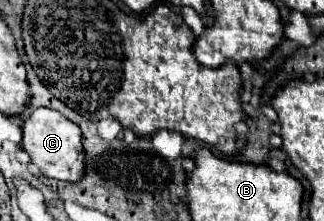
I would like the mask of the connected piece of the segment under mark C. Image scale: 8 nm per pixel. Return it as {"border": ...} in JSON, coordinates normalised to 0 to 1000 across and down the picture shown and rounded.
{"border":[[[120,484],[71,548],[65,584],[71,584],[65,665],[96,710],[96,738],[139,801],[219,819],[219,828],[231,810],[250,810],[256,765],[262,765],[262,710],[256,710],[256,665],[250,665],[250,584],[231,557],[219,557],[207,529],[194,529],[188,511],[164,493]]]}

